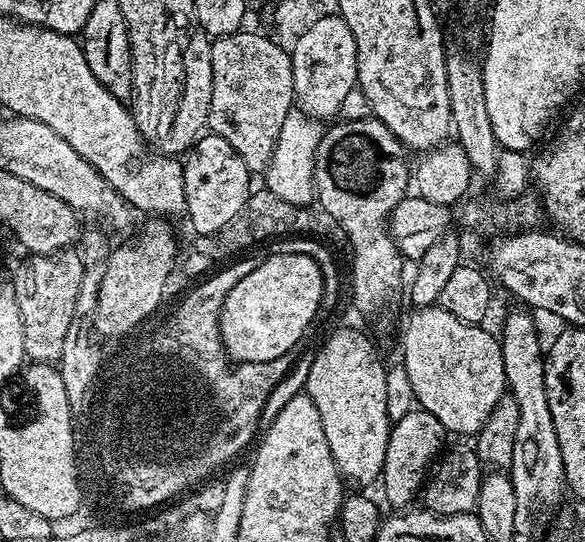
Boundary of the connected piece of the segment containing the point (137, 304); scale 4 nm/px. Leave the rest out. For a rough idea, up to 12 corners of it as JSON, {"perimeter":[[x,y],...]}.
{"perimeter":[[152,218],[109,251],[95,331],[127,337],[159,306],[176,236]]}

